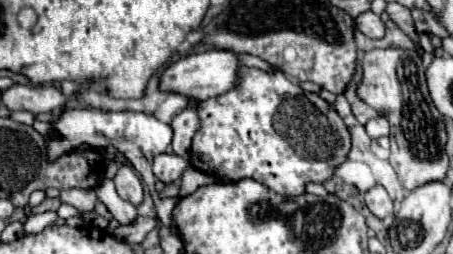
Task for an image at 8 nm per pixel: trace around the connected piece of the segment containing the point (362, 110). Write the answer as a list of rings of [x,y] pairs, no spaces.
[[[357,60],[357,72],[355,72],[353,80],[349,82],[349,86],[347,86],[347,90],[345,90],[343,94],[345,94],[345,98],[349,100],[351,110],[353,110],[353,116],[357,118],[357,122],[359,122],[359,124],[367,124],[371,118],[377,118],[377,116],[381,116],[381,114],[357,98],[355,86],[359,84],[359,78],[361,78],[361,70],[359,70],[359,60]]]

